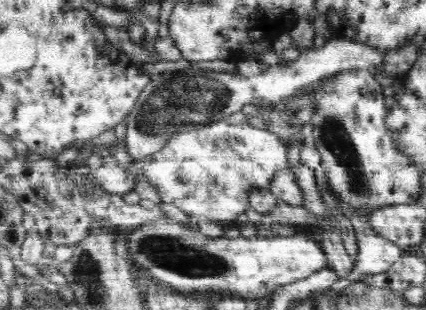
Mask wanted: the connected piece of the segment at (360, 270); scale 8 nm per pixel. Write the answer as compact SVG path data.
M344 209L343 214L351 221L357 237L357 258L349 276L338 278L329 292L344 292L353 281L359 281L363 275L387 272L394 262L403 255L403 249L390 240L378 235L365 218Z

